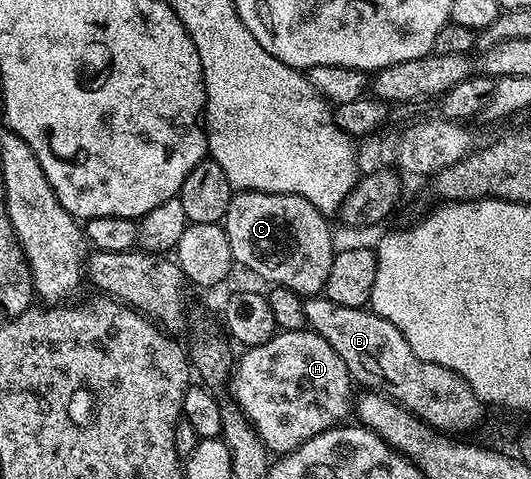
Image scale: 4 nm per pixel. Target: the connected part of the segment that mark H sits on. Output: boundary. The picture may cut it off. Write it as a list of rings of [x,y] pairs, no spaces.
[[[314,330],[277,331],[274,337],[257,346],[249,347],[231,371],[228,383],[233,403],[242,409],[251,426],[261,437],[267,449],[275,455],[289,454],[306,443],[312,436],[345,423],[351,415],[354,403],[354,381],[347,365],[335,349]]]

